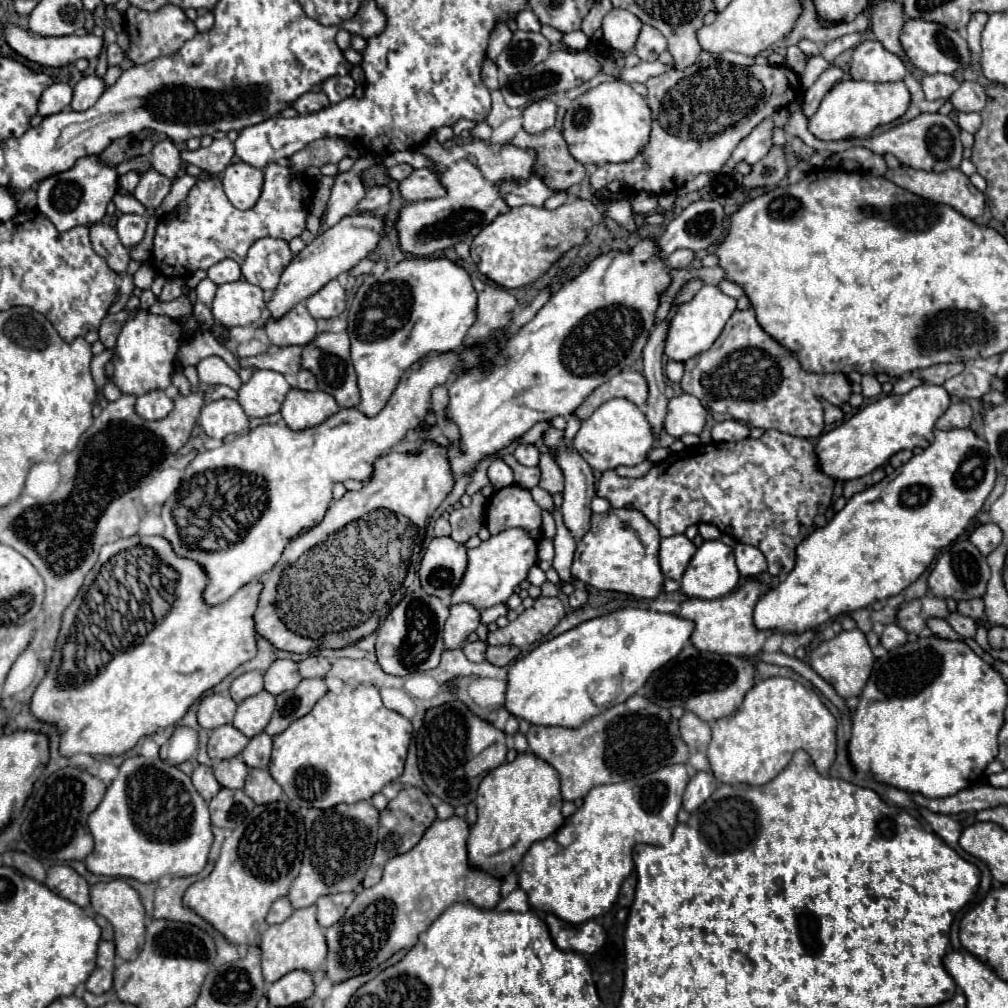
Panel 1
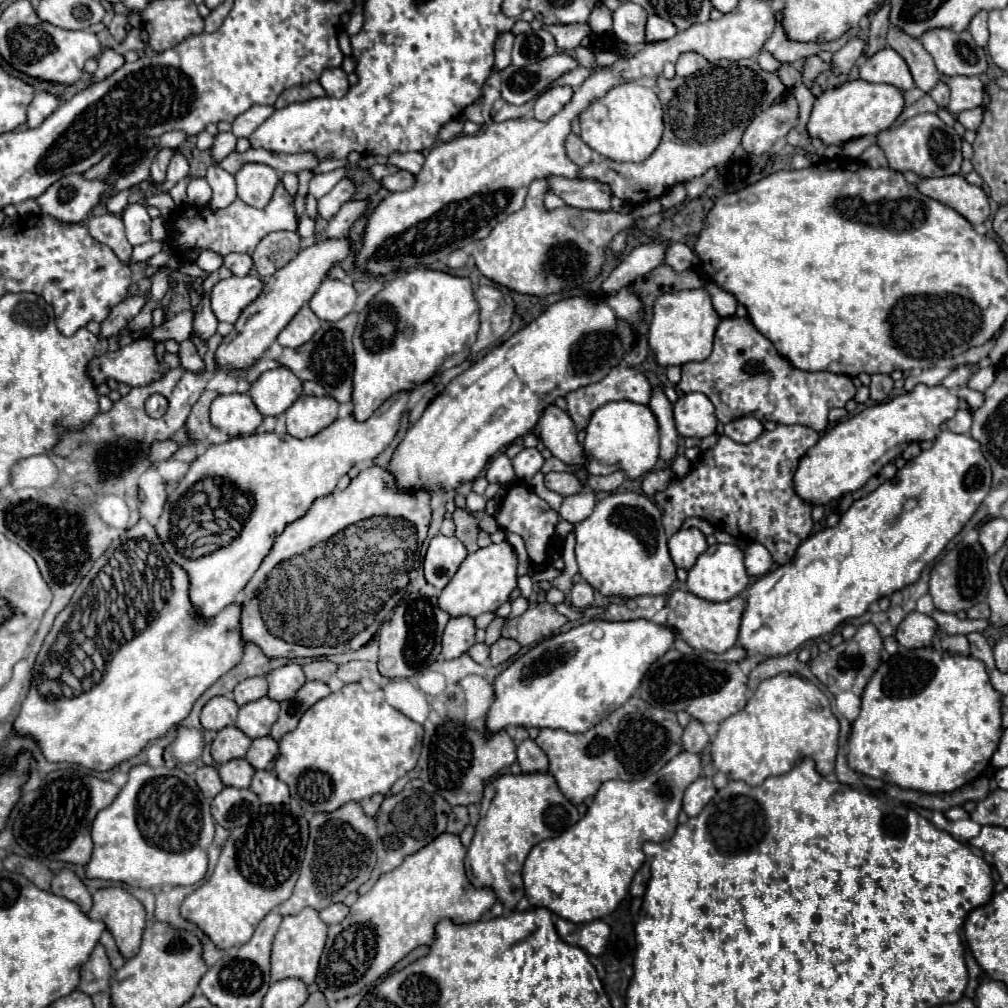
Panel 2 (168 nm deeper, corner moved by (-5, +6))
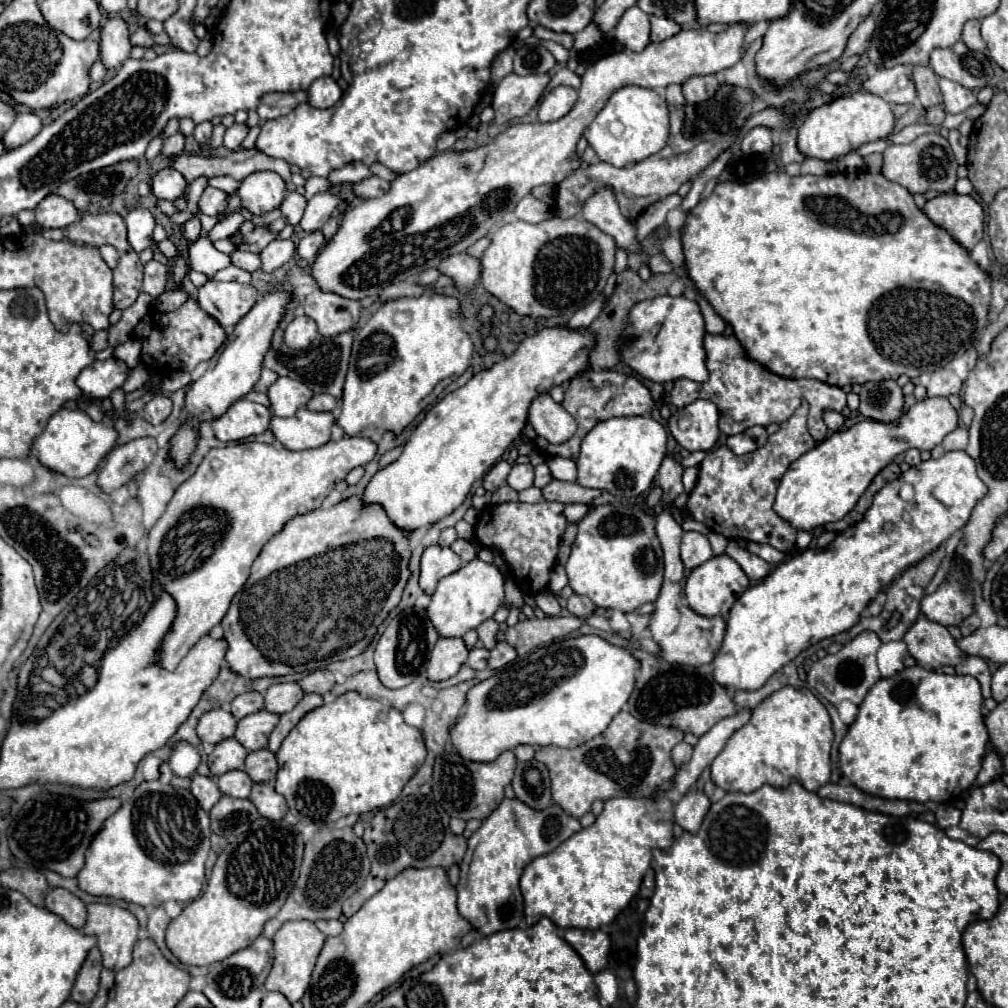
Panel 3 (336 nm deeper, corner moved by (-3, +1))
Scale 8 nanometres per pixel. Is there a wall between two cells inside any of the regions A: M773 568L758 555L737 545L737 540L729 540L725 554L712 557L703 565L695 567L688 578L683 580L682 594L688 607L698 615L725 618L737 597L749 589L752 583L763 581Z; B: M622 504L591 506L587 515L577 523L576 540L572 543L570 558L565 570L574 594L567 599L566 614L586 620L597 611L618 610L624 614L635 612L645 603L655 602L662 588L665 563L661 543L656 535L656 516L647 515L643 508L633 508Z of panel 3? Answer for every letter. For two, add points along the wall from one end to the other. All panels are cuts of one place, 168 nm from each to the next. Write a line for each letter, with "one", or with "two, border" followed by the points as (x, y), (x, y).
A: two, border (725, 554), (739, 566), (752, 582)
B: two, border (574, 594), (584, 594), (593, 602), (598, 610)

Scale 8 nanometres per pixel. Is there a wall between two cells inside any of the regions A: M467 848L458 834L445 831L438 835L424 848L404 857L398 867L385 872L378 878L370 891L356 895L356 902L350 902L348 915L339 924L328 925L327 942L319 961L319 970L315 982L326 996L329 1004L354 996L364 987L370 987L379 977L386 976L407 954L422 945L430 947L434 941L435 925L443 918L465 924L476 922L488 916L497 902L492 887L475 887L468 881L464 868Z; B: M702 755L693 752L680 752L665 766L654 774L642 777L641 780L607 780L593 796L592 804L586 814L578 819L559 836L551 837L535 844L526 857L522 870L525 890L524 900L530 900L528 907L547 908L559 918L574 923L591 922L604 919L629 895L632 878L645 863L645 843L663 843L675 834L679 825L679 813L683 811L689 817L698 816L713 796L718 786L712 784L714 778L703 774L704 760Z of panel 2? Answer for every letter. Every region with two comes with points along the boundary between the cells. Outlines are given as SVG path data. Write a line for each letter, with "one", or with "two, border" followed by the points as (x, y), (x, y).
A: one
B: two, border (702, 774), (683, 792), (683, 810)

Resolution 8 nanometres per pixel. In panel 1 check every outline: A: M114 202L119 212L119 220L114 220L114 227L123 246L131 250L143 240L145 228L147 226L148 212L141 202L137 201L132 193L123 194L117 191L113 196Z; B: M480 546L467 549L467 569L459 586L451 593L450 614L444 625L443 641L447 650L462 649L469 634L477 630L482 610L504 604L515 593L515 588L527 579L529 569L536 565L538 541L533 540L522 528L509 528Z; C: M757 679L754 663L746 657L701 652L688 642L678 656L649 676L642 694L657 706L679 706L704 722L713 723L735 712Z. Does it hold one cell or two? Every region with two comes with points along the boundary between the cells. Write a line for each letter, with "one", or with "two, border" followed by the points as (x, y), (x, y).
A: two, border (119, 214), (131, 212), (146, 217)
B: two, border (449, 605), (463, 602), (472, 605), (480, 611)
C: one

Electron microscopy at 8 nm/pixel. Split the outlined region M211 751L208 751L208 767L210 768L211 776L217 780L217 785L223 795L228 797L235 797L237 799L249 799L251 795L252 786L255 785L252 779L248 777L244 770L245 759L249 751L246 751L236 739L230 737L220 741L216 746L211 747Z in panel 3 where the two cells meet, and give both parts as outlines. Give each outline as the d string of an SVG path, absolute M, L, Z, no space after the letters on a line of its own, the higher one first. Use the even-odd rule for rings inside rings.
M233 737L220 741L210 750L212 752L208 751L207 762L211 776L215 779L220 775L224 775L224 773L244 770L245 759L249 751L246 751Z
M235 770L216 778L217 785L223 795L237 799L249 799L252 786L255 785L243 770Z

